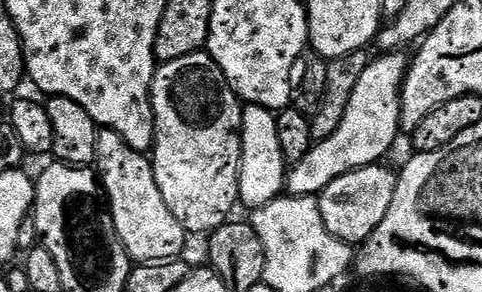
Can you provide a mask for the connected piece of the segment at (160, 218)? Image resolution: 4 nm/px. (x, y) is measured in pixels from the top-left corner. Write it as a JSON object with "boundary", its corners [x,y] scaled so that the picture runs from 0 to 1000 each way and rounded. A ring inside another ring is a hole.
{"boundary":[[[210,442],[201,462],[199,589],[222,678],[239,791],[263,860],[270,897],[355,894],[378,877],[388,801],[355,736],[355,709],[338,695],[330,627],[322,627],[317,555],[303,527],[280,517],[239,449]]]}

